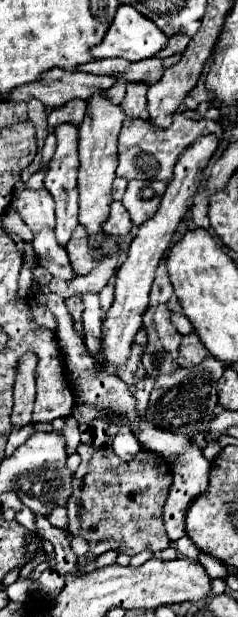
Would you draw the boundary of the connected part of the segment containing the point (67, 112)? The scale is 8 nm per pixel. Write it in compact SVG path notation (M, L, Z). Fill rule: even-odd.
M71 100L65 106L61 106L57 110L51 110L51 114L49 114L49 126L55 128L55 126L59 126L63 122L73 122L77 126L77 124L83 122L85 110L87 110L87 104L83 100Z

